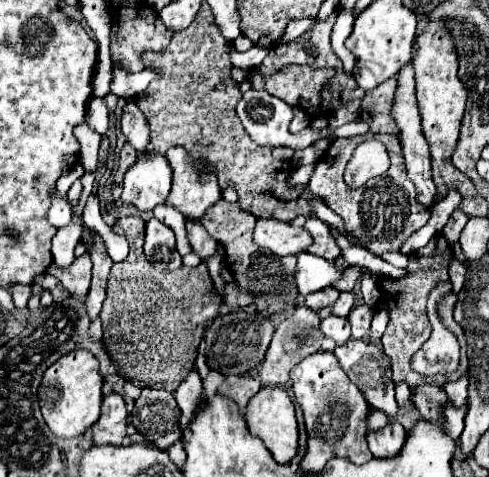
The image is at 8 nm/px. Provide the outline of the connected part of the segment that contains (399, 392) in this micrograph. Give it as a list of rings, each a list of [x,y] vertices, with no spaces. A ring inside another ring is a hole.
[[[406,383],[396,385],[396,401],[404,409],[414,409],[414,401],[410,401],[410,387]]]

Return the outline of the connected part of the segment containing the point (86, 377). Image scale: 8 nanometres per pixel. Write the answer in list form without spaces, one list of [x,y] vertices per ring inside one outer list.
[[[76,349],[60,357],[44,371],[40,389],[40,409],[46,425],[56,437],[72,439],[90,429],[100,417],[102,403],[102,377],[98,373],[98,361],[90,351]]]

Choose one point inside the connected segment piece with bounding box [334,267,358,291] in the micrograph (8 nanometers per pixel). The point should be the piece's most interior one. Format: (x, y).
(349, 281)

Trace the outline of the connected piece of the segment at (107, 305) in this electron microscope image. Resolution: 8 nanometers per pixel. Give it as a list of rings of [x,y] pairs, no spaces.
[[[118,217],[116,225],[124,229],[124,237],[130,243],[130,253],[122,263],[114,263],[108,279],[108,295],[100,313],[102,331],[104,331],[104,349],[110,355],[116,373],[126,381],[134,383],[136,387],[150,387],[150,389],[164,389],[174,393],[180,383],[188,377],[194,369],[198,345],[204,337],[204,323],[210,323],[218,317],[220,311],[220,297],[216,295],[214,283],[208,275],[206,263],[202,261],[198,267],[182,265],[176,271],[154,269],[152,263],[142,253],[144,241],[144,221],[140,217]]]

